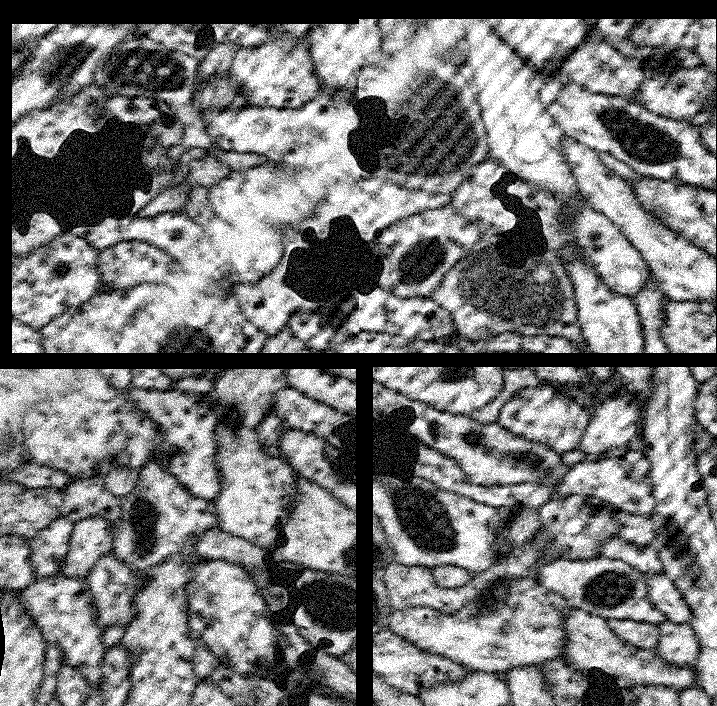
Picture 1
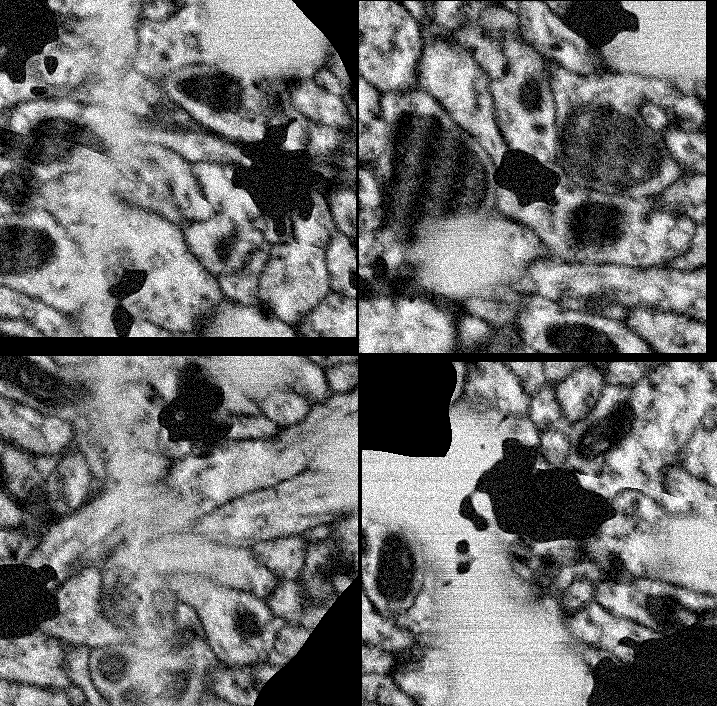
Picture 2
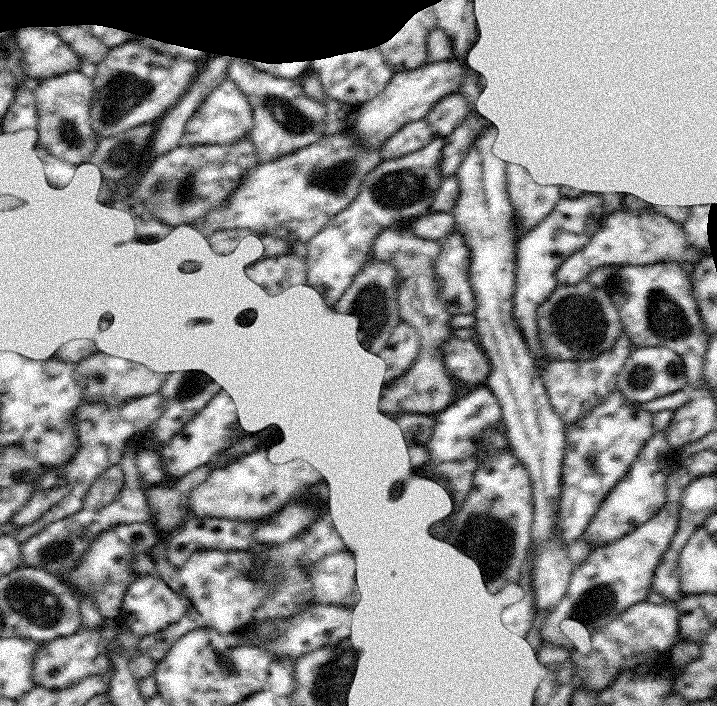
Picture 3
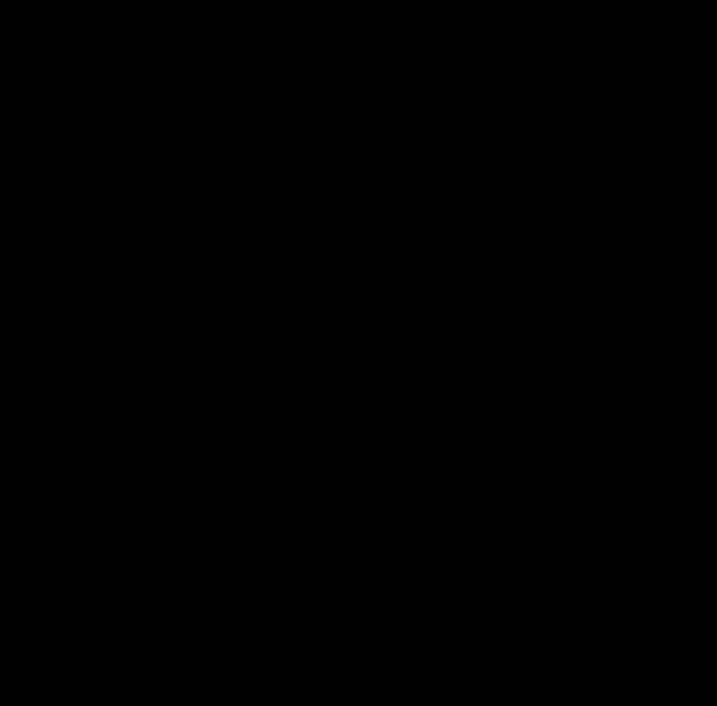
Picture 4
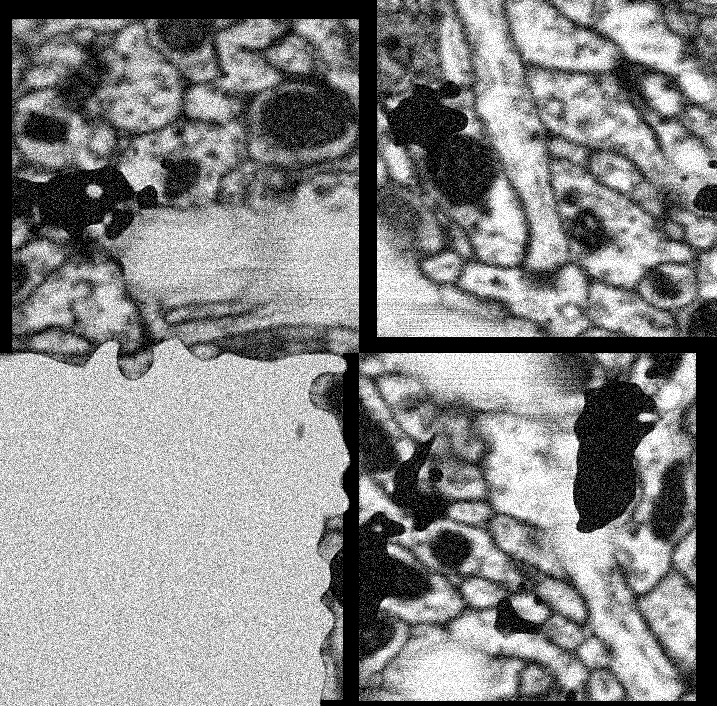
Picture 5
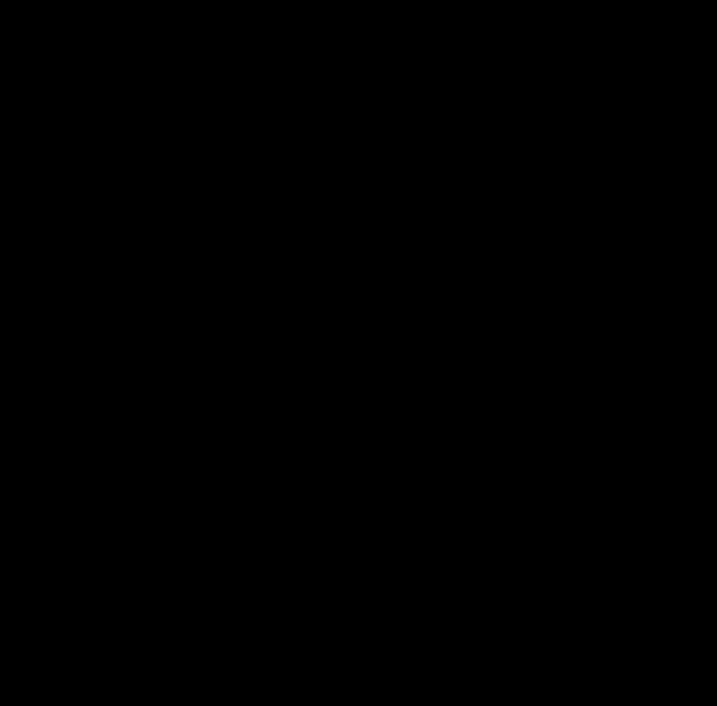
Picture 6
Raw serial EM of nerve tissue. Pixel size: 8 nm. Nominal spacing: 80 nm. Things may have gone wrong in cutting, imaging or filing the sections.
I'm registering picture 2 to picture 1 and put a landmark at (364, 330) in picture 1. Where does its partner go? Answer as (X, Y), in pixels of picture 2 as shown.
(550, 5)

